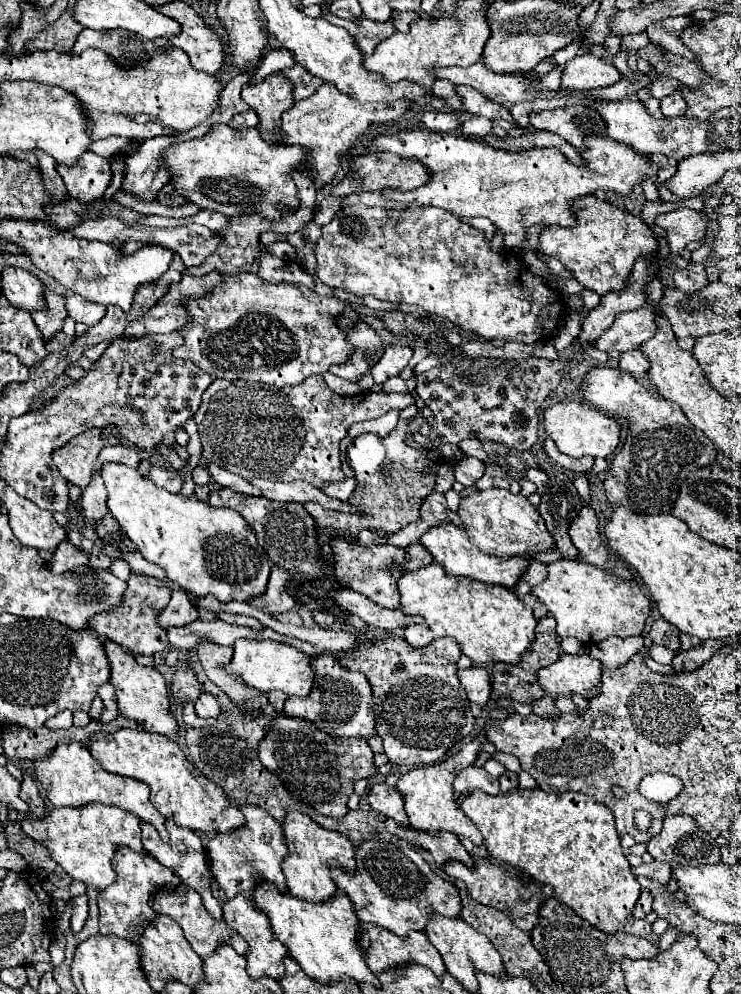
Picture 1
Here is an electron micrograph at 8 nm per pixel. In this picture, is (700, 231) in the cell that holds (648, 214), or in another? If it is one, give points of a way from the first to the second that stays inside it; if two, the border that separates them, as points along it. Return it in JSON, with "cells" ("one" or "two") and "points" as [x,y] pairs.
{"cells":"two","points":[[655,223],[656,218],[660,216],[660,214],[674,212],[674,210],[678,210],[678,208],[684,207]]}

